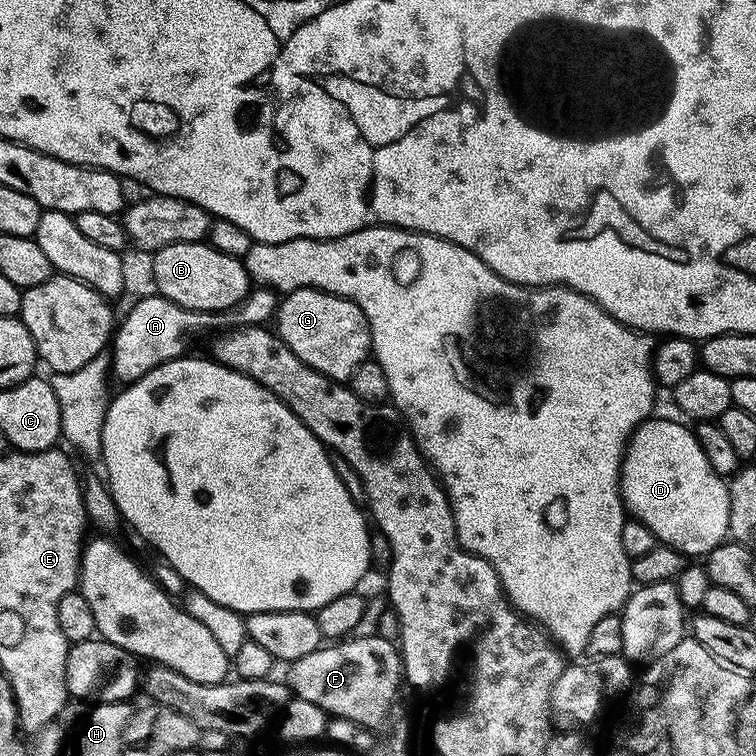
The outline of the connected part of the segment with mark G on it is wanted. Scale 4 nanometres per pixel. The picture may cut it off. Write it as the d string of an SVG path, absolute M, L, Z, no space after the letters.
M300 288L297 292L287 293L278 304L278 335L280 339L314 370L326 378L337 382L351 381L353 374L373 355L372 328L368 325L366 314L357 304L341 296L332 296L329 292L320 292L317 288Z

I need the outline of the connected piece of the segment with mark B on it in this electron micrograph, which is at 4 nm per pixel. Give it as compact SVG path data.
M211 243L175 244L155 253L152 276L156 279L155 291L170 302L191 312L231 313L240 307L253 291L254 283L248 277L244 260L230 258L212 248Z

